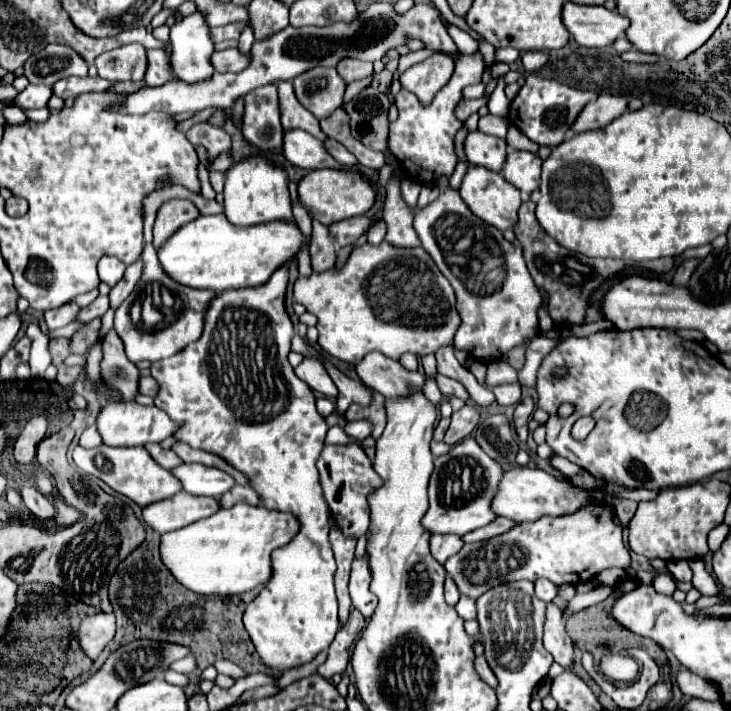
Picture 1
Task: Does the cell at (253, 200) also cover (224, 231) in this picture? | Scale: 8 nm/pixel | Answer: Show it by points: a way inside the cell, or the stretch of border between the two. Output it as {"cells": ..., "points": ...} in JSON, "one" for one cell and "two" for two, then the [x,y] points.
{"cells":"two","points":[[223,213],[232,224],[241,227],[275,221],[295,223]]}

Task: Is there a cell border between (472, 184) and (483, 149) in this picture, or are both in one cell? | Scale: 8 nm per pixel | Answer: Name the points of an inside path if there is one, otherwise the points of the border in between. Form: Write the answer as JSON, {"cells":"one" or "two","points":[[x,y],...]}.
{"cells":"two","points":[[469,165],[483,166],[484,168],[488,168],[488,170],[492,170],[492,172],[502,174]]}

